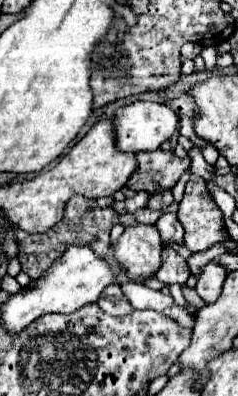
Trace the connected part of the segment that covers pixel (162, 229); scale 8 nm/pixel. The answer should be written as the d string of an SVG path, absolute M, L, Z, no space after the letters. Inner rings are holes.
M165 213L157 221L157 229L161 233L163 245L183 245L183 227L177 223L175 213Z

